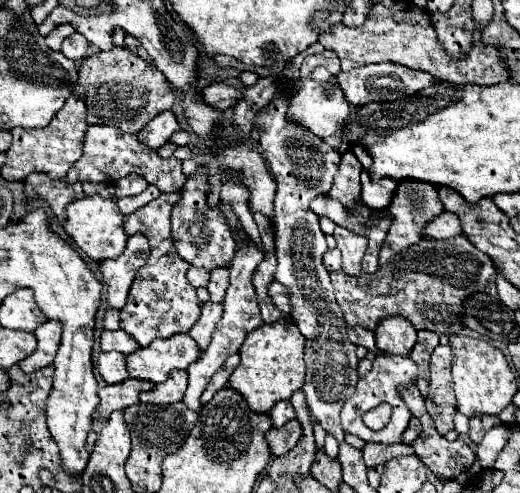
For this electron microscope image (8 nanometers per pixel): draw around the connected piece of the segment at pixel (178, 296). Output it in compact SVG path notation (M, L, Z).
M160 194L156 200L148 202L140 210L124 216L124 228L138 228L148 242L150 242L150 258L146 264L136 272L136 278L132 282L128 302L122 308L122 328L130 332L130 336L140 344L148 346L156 338L170 338L178 332L188 332L200 316L200 302L196 296L196 288L188 284L186 270L190 264L186 264L172 246L170 236L170 210L178 202L176 194Z

